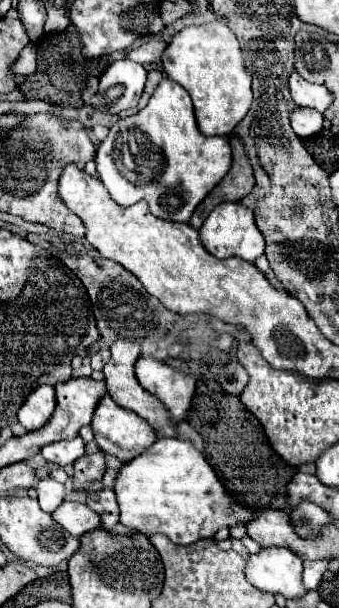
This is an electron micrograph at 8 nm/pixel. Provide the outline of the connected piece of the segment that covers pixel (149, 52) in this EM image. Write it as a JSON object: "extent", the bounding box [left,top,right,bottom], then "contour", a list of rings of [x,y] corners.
{"extent":[127,41,167,65],"contour":[[[151,41],[151,43],[145,43],[145,45],[137,47],[137,49],[133,49],[127,57],[133,59],[133,61],[137,61],[137,63],[151,65],[151,63],[161,61],[165,49],[167,49],[167,43],[163,43],[163,41]]]}

